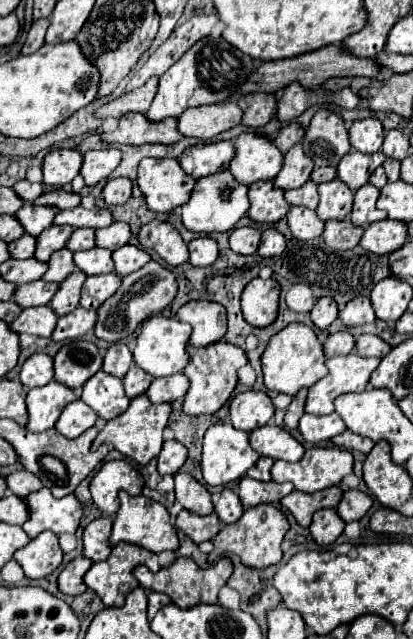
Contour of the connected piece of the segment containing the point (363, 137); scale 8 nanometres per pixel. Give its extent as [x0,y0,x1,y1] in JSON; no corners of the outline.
[349,118,385,154]

